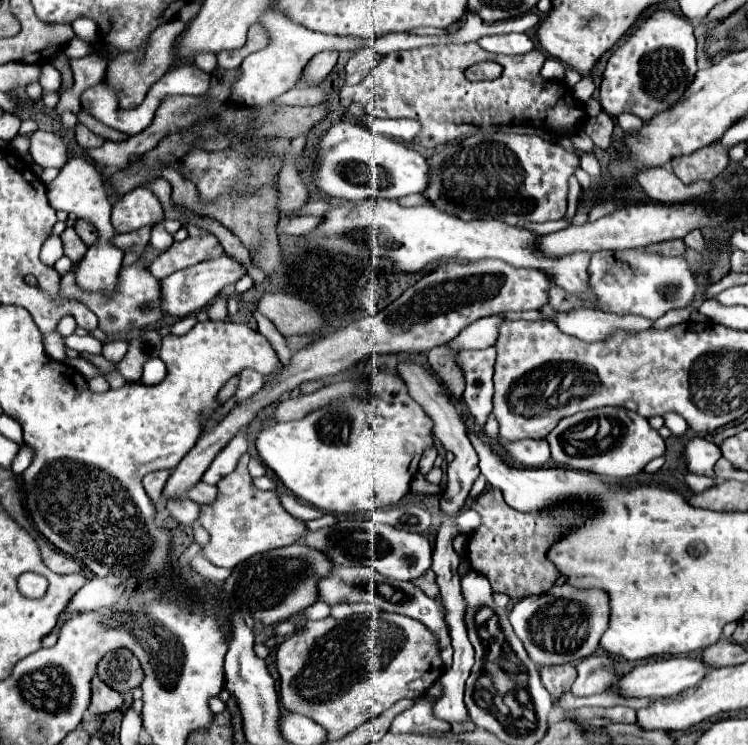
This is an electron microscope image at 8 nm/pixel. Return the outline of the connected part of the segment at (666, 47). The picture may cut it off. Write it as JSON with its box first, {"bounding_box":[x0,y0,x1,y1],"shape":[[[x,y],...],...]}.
{"bounding_box":[599,5,695,121],"shape":[[[665,5],[645,11],[637,29],[631,31],[625,43],[615,49],[603,71],[599,101],[605,113],[611,117],[633,113],[643,121],[649,121],[655,113],[669,109],[695,77],[695,47],[693,27],[685,15],[667,9]]]}

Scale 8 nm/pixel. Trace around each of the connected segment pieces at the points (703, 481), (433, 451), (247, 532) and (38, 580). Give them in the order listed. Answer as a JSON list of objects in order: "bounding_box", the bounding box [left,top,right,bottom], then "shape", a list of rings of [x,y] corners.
[{"bounding_box":[685,475,715,493],"shape":[[[687,475],[687,477],[685,477],[685,483],[687,483],[687,487],[691,489],[691,493],[703,493],[705,489],[709,489],[709,487],[715,485],[715,479],[711,479],[711,477],[693,477],[693,475]]]},{"bounding_box":[418,445,438,476],"shape":[[[434,445],[429,447],[421,457],[418,470],[424,476],[434,467],[434,461],[438,456],[437,449]]]},{"bounding_box":[199,454,307,569],"shape":[[[243,454],[235,471],[217,483],[219,495],[215,503],[201,507],[199,523],[211,535],[211,541],[203,549],[203,555],[217,567],[231,569],[255,553],[291,545],[307,533],[303,521],[297,521],[281,507],[275,491],[259,491],[251,485],[248,471],[250,458],[249,454]]]},{"bounding_box":[17,572,48,599],"shape":[[[26,572],[21,574],[21,577],[17,579],[17,587],[19,587],[21,595],[31,599],[36,599],[45,595],[48,581],[45,577],[39,574]]]}]

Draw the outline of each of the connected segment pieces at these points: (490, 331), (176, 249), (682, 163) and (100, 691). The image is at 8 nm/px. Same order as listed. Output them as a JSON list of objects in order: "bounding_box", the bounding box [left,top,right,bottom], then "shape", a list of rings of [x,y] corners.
[{"bounding_box":[445,315,501,351],"shape":[[[493,315],[487,319],[479,319],[471,323],[471,327],[465,327],[451,343],[445,343],[445,347],[453,351],[463,351],[463,349],[485,349],[491,347],[497,339],[497,325],[501,317]]]},{"bounding_box":[149,235,223,279],"shape":[[[213,235],[187,237],[183,241],[175,241],[165,253],[155,257],[149,263],[149,271],[155,279],[163,279],[179,269],[191,267],[207,259],[215,259],[219,255],[223,255],[223,249]]]},{"bounding_box":[671,141,731,183],"shape":[[[717,141],[717,143],[707,145],[687,157],[673,159],[671,161],[673,173],[683,183],[693,183],[697,179],[711,181],[713,177],[717,177],[719,173],[723,173],[729,167],[729,163],[731,163],[729,151],[731,151],[731,147],[723,147],[721,141]]]},{"bounding_box":[89,677,123,715],"shape":[[[99,677],[93,679],[93,697],[91,697],[91,705],[89,705],[89,713],[93,715],[103,715],[103,713],[111,713],[121,709],[123,705],[123,697],[121,693],[113,691],[111,687],[107,687],[105,683],[101,683]]]}]

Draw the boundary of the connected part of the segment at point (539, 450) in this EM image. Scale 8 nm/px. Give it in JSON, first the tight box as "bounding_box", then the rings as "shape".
{"bounding_box":[501,439,549,467],"shape":[[[523,439],[515,443],[501,441],[501,445],[509,453],[509,457],[523,467],[541,467],[549,461],[549,447],[543,439]]]}

